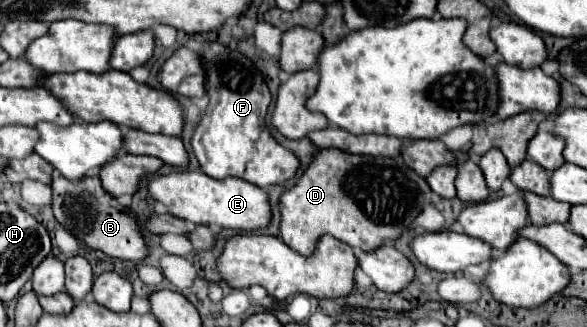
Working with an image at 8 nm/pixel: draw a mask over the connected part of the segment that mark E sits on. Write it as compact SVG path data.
M183 170L171 174L155 174L147 182L147 190L157 202L163 202L167 206L167 212L171 212L171 216L177 216L191 224L207 224L249 232L265 228L271 220L267 192L239 178L215 180L201 170Z

